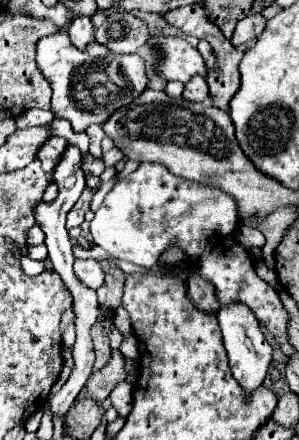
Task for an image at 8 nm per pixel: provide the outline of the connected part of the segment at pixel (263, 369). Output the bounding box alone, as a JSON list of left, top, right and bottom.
[217,305,271,395]

